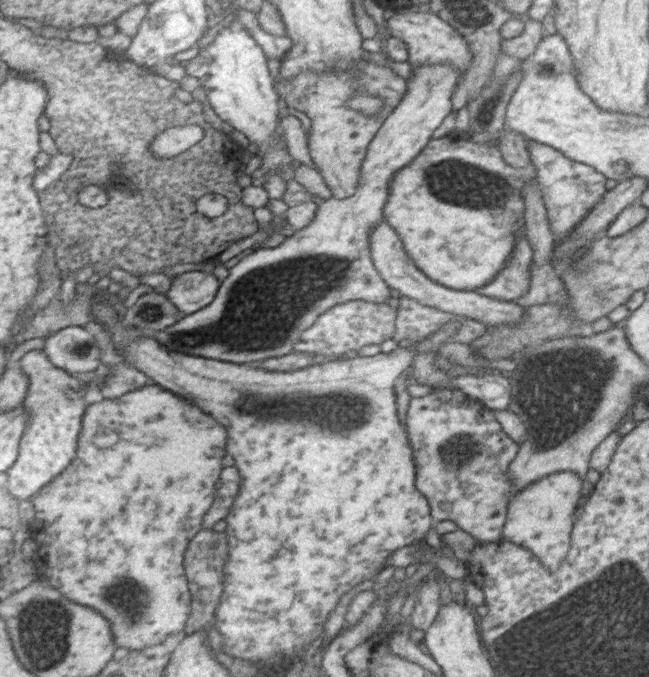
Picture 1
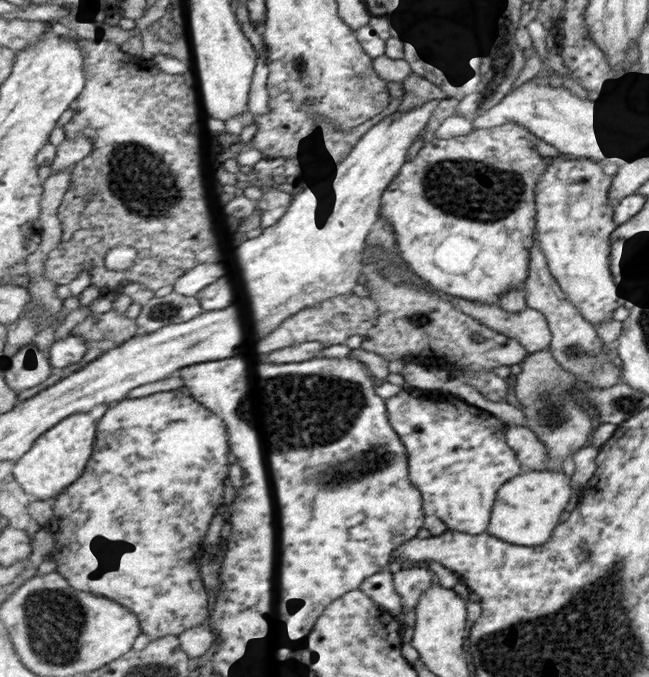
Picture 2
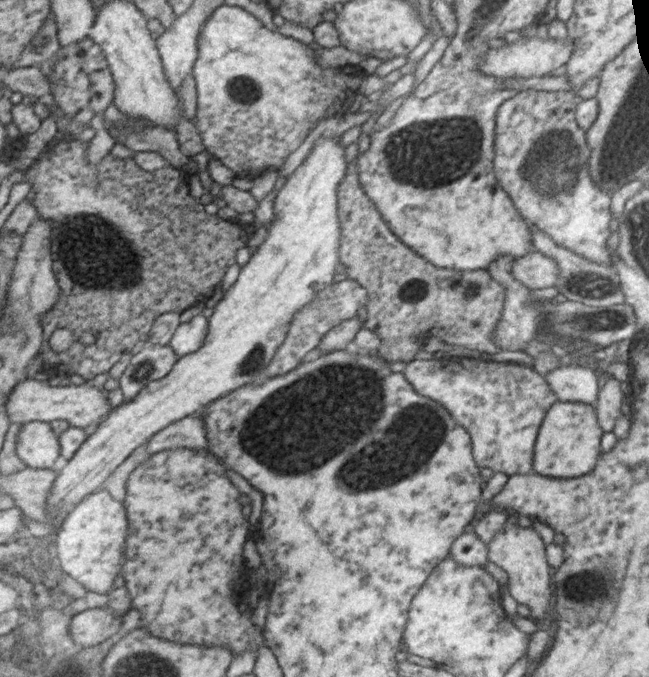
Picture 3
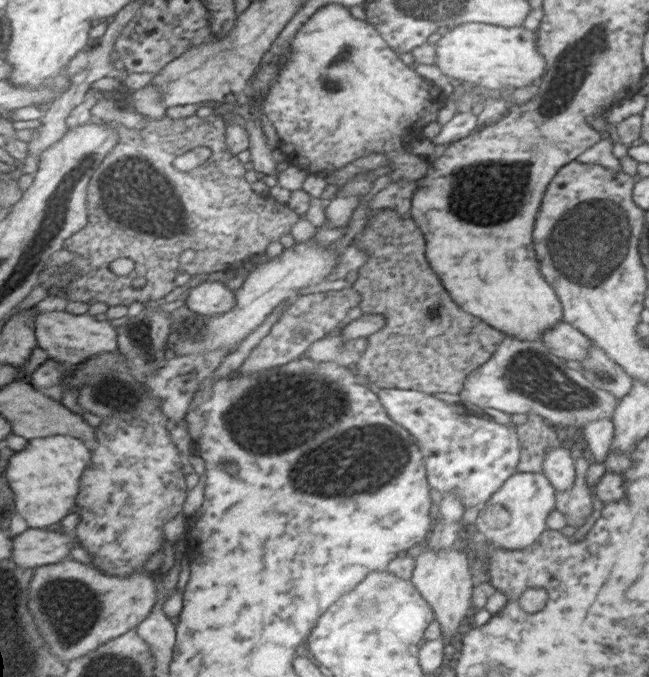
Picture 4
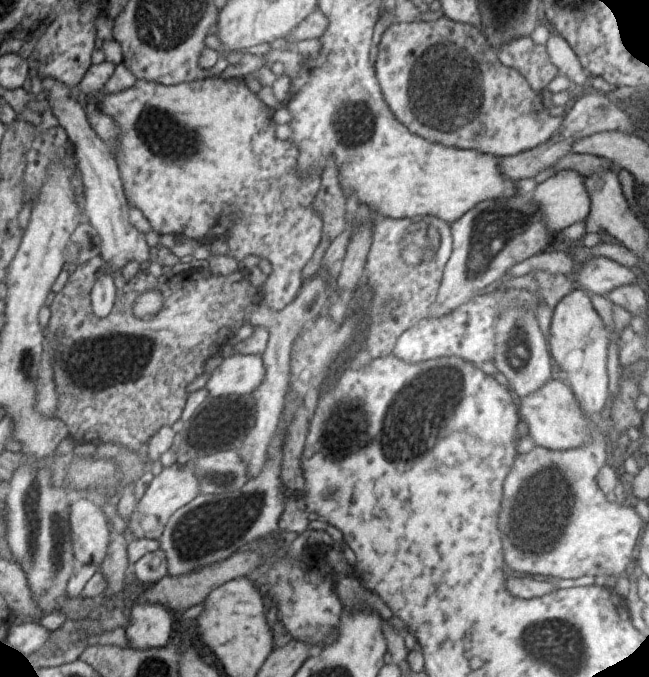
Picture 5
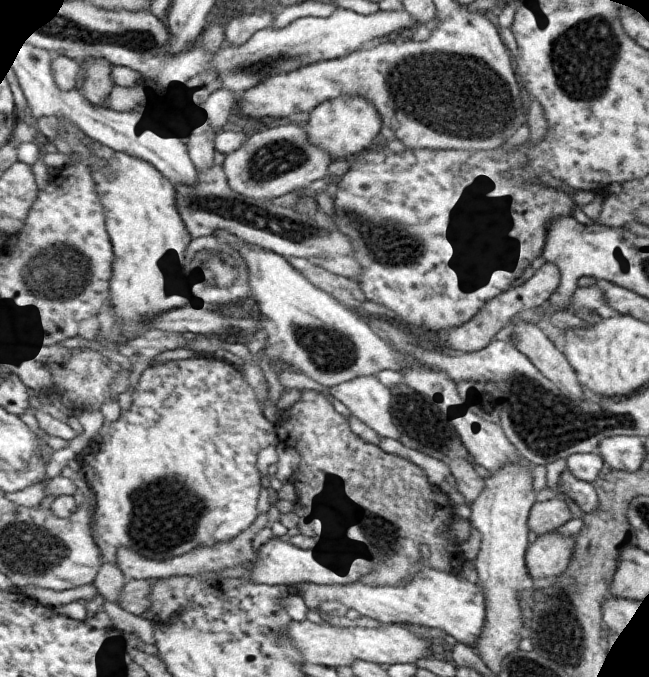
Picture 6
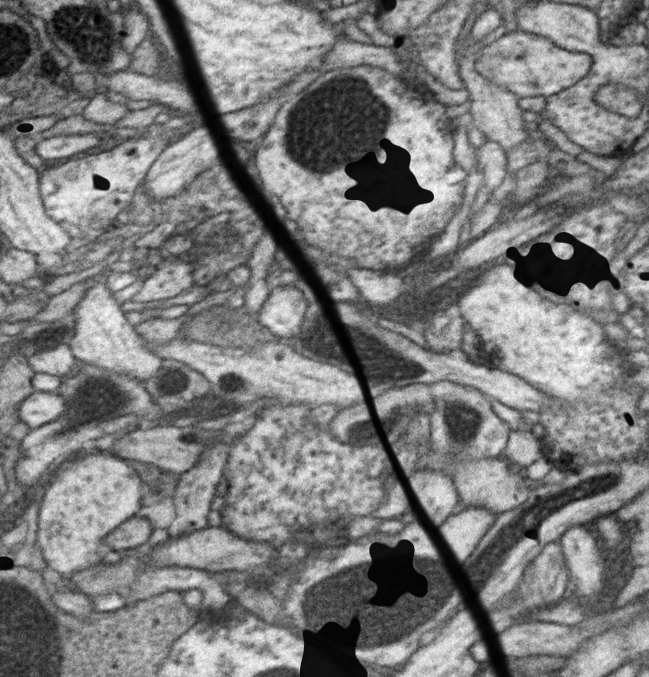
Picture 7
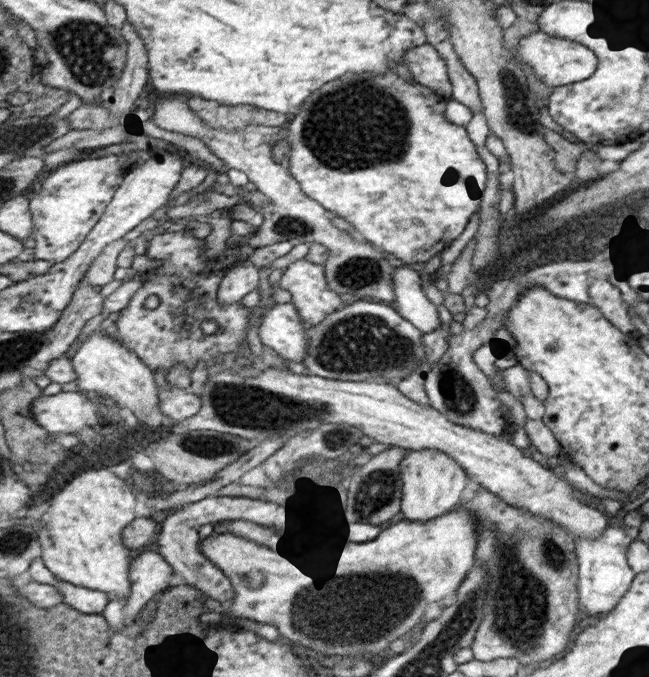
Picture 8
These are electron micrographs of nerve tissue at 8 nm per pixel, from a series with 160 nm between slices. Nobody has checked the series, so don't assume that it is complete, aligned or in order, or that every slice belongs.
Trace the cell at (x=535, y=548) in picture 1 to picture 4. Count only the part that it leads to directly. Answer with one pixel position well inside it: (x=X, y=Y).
(x=530, y=497)

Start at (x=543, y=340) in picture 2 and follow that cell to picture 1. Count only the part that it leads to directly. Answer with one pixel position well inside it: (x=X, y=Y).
(x=390, y=259)

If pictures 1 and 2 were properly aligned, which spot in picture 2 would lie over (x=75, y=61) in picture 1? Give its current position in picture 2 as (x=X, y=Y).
(x=93, y=59)

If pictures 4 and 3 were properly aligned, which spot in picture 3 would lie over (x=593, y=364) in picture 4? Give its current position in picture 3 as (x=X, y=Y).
(x=589, y=286)

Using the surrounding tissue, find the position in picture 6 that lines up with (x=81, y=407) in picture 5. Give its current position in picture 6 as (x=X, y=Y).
(x=439, y=564)

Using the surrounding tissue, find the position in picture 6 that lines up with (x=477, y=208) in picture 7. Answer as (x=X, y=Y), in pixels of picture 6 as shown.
(x=111, y=355)

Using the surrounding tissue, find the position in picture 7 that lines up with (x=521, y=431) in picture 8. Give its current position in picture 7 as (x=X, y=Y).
(x=509, y=437)

